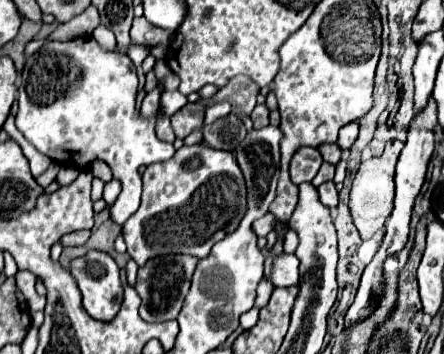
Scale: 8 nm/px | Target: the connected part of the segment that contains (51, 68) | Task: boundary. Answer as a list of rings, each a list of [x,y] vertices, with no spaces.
[[[87,36],[69,42],[45,42],[39,52],[29,56],[23,68],[17,98],[17,128],[41,154],[49,156],[55,162],[71,162],[71,166],[77,168],[87,168],[95,158],[105,160],[111,166],[113,178],[121,180],[123,184],[117,202],[111,206],[111,218],[121,226],[139,208],[141,174],[137,172],[137,168],[145,164],[165,162],[175,154],[173,144],[161,142],[155,136],[155,120],[143,120],[139,116],[135,108],[138,86],[137,70],[129,56],[123,56],[119,52],[105,52],[91,36]]]

